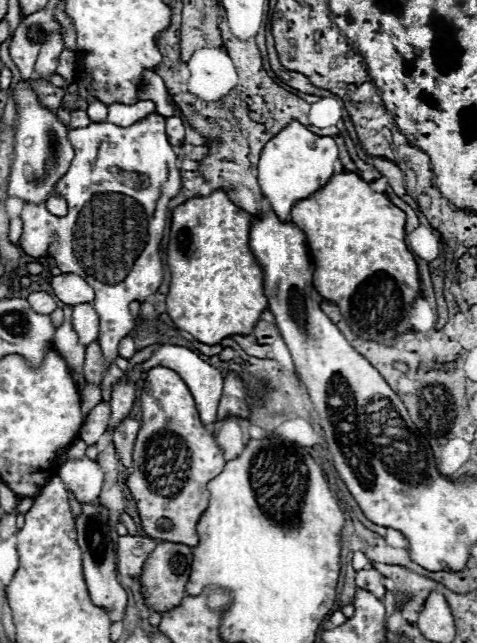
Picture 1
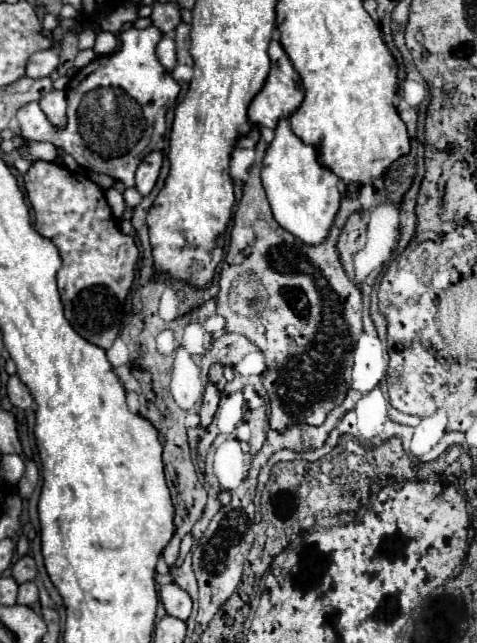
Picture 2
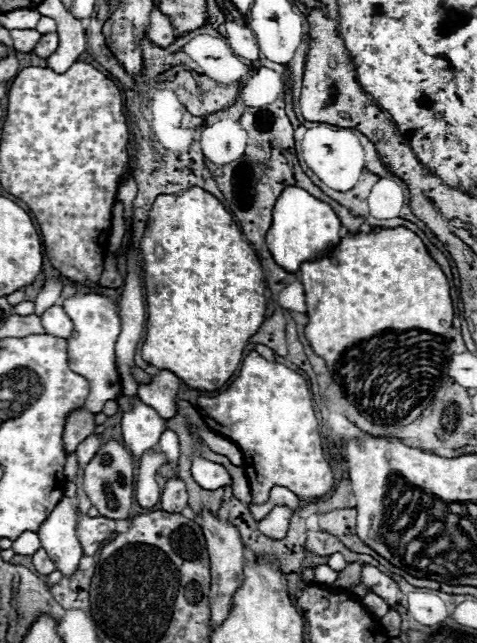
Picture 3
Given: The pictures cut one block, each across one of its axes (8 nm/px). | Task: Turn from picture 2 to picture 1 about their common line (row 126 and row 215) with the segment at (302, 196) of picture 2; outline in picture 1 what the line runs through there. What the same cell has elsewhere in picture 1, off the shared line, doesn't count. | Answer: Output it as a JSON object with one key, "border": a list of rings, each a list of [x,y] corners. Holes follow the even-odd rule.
{"border":[[[290,122],[280,134],[276,134],[262,150],[258,164],[258,182],[262,194],[270,200],[274,214],[282,220],[290,220],[290,210],[298,200],[306,200],[328,184],[338,160],[338,146],[330,136],[316,136],[300,122]]]}

